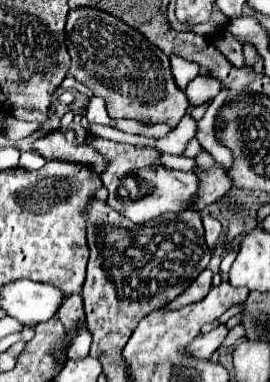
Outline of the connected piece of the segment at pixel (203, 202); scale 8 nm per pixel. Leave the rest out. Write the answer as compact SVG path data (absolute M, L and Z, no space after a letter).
M215 166L209 172L203 170L195 170L195 174L199 176L199 192L197 192L197 208L205 208L209 204L213 204L215 200L219 200L221 196L227 194L227 190L231 188L231 180L225 174L225 168Z

